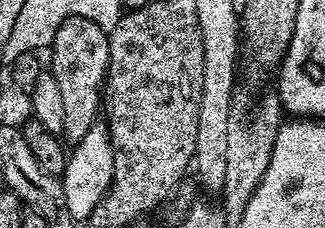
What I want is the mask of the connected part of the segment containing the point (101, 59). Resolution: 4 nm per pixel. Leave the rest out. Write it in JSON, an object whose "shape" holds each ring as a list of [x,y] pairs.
{"shape":[[[84,18],[65,20],[65,24],[57,28],[57,36],[51,42],[49,72],[57,80],[61,92],[65,111],[65,128],[62,137],[68,143],[80,142],[85,132],[89,132],[89,128],[97,121],[95,105],[98,102],[100,105],[105,94],[110,43],[108,31],[103,30],[93,20]]]}

